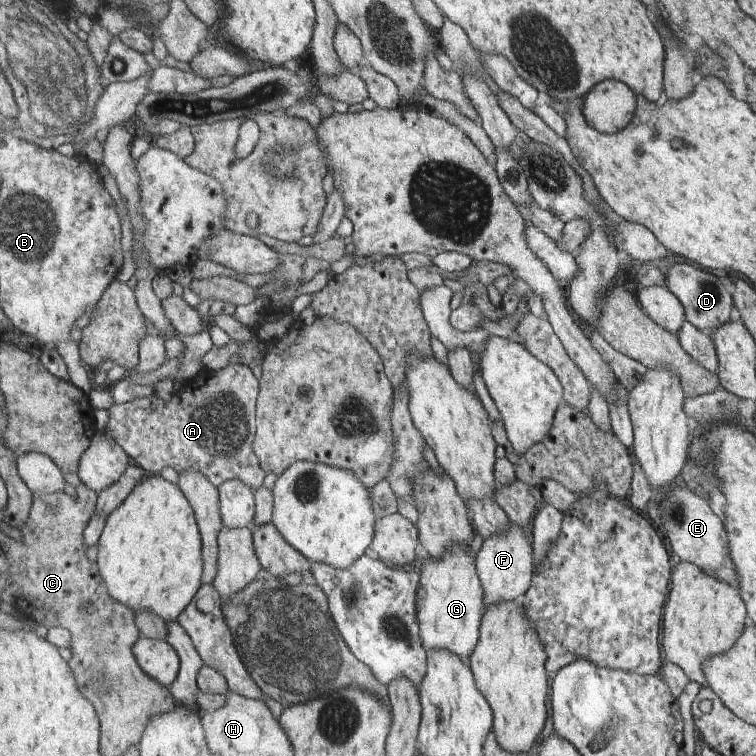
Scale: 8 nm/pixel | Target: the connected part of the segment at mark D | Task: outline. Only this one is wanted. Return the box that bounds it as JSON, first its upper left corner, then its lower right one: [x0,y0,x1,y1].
[664,262,733,332]

